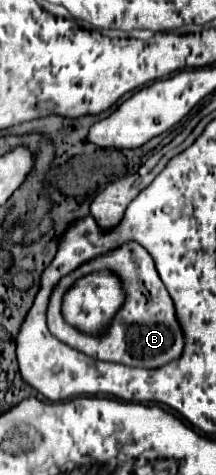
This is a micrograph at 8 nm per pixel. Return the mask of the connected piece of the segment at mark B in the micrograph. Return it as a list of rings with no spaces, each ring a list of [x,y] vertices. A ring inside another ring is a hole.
[[[126,244],[122,248],[124,250],[120,250],[118,254],[106,254],[104,258],[86,262],[86,266],[80,266],[80,270],[74,270],[72,274],[68,274],[60,280],[60,284],[56,286],[56,290],[50,296],[48,328],[58,340],[74,346],[76,350],[80,350],[96,360],[108,360],[108,362],[140,366],[140,368],[160,368],[166,362],[178,358],[184,350],[184,334],[182,334],[180,322],[176,318],[174,302],[154,268],[152,256],[148,256],[140,244]],[[102,270],[108,270],[120,278],[122,290],[124,290],[124,304],[112,318],[112,332],[102,334],[102,336],[90,336],[74,326],[70,326],[64,320],[62,298],[64,298],[66,290],[70,290],[74,286],[76,280],[80,280],[92,272],[102,272]]]

